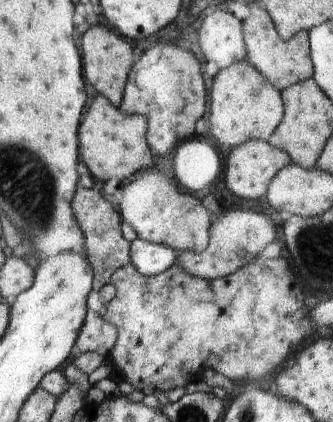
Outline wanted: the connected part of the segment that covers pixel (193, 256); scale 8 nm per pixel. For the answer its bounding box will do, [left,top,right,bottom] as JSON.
[177,210,280,280]

